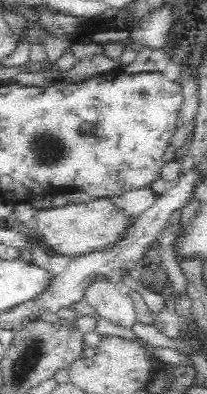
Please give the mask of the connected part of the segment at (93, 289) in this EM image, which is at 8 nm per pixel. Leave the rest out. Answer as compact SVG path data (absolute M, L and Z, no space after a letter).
M95 277L84 292L86 301L98 315L121 328L131 328L137 320L133 301L105 277Z

